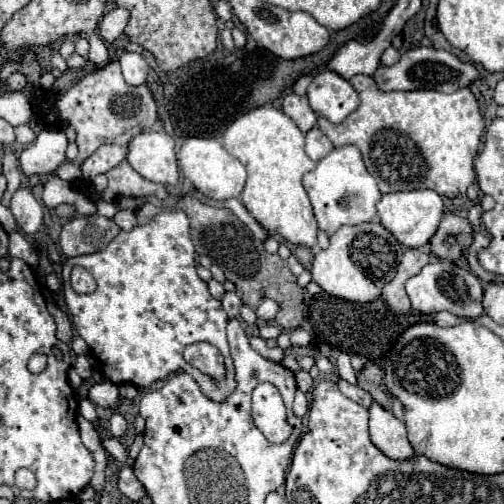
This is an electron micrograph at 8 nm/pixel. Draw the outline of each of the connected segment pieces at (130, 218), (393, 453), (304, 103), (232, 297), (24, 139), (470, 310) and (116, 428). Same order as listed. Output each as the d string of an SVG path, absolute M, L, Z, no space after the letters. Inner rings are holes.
M121 209L121 211L117 211L115 217L113 217L113 221L115 221L123 231L129 231L129 229L133 229L133 227L137 225L135 213L129 211L129 209Z
M375 401L369 407L369 433L373 445L391 459L409 459L415 455L407 441L405 423Z
M295 93L285 95L283 97L283 111L285 111L285 115L289 115L297 123L297 127L303 133L313 129L315 123L317 123L317 115L309 107L307 97L301 97L301 95L295 95Z
M225 293L225 297L221 299L221 303L223 303L223 307L225 307L225 311L227 311L227 315L231 319L233 317L239 317L239 309L241 309L243 301L235 293Z
M19 125L19 127L15 127L15 135L17 135L17 143L21 143L21 145L25 145L25 143L31 143L31 141L35 141L35 133L33 133L33 129L29 129L29 125Z
M435 261L435 263L425 265L419 275L415 275L407 281L407 295L411 299L411 307L419 313L425 313L425 315L449 311L453 315L473 319L473 317L479 317L483 313L481 281L471 271L459 267L451 261Z
M119 411L113 413L111 417L111 425L109 425L109 431L113 437L123 437L127 433L127 421L123 419L123 415Z

